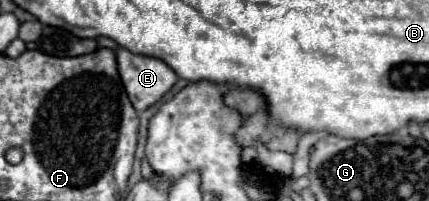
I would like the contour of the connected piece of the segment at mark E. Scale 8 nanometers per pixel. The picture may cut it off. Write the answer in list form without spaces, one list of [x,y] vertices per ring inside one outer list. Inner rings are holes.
[[[118,48],[116,58],[128,98],[138,112],[156,104],[178,80],[176,72],[160,58],[134,54],[126,48]]]

